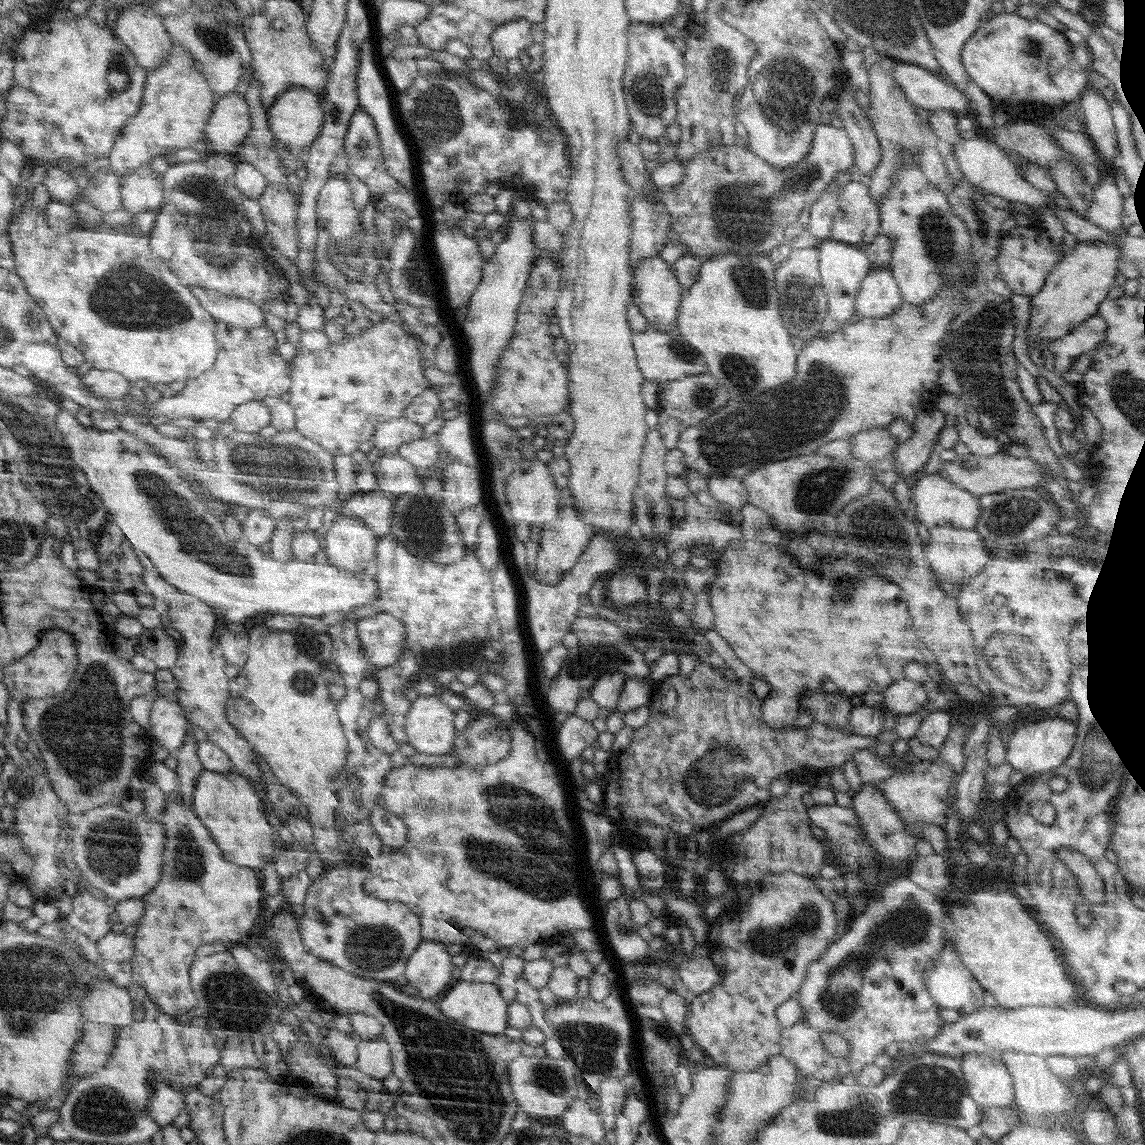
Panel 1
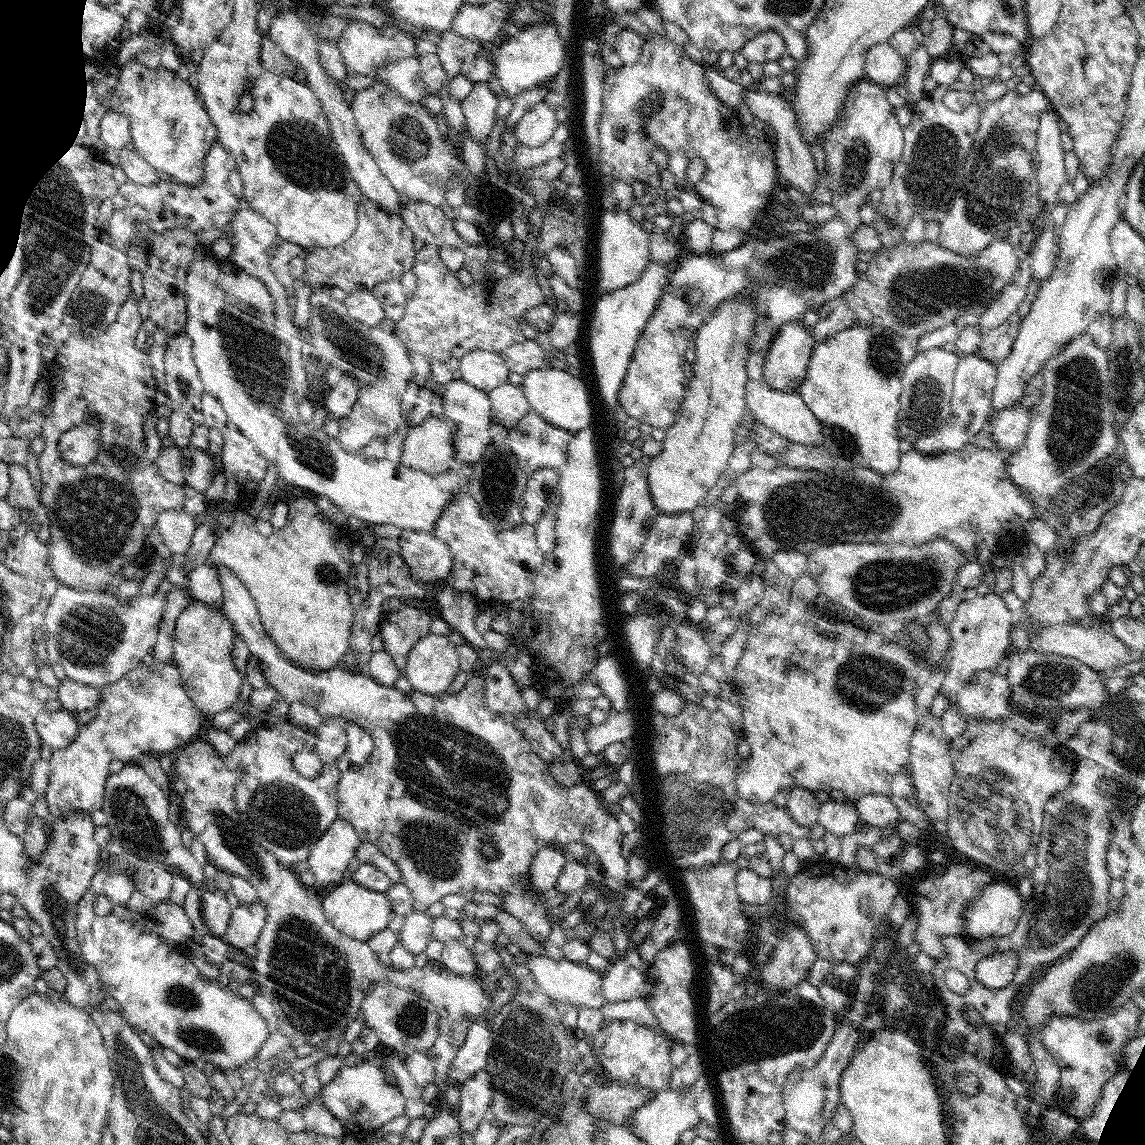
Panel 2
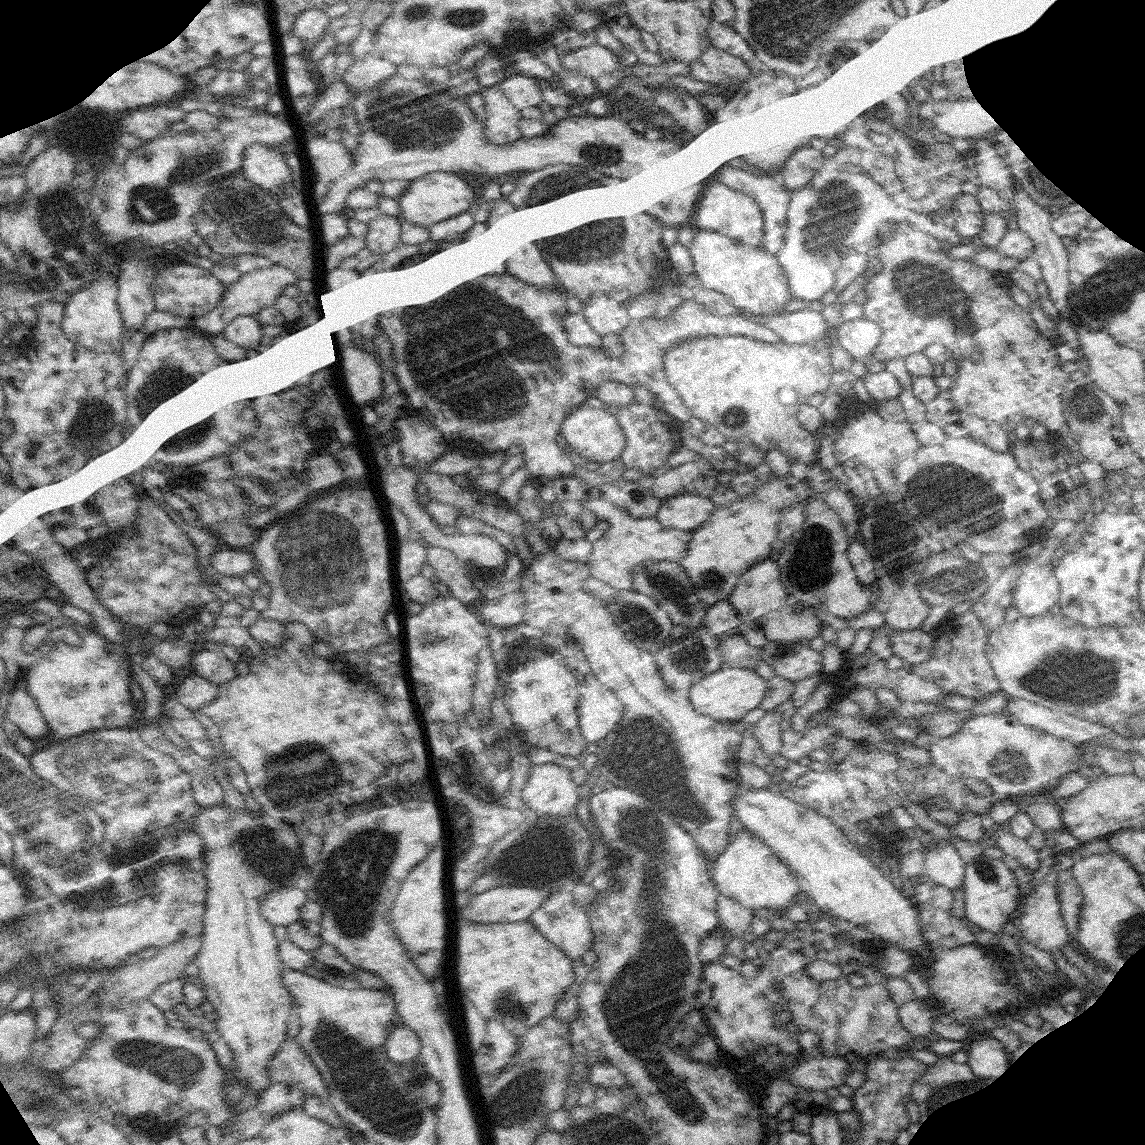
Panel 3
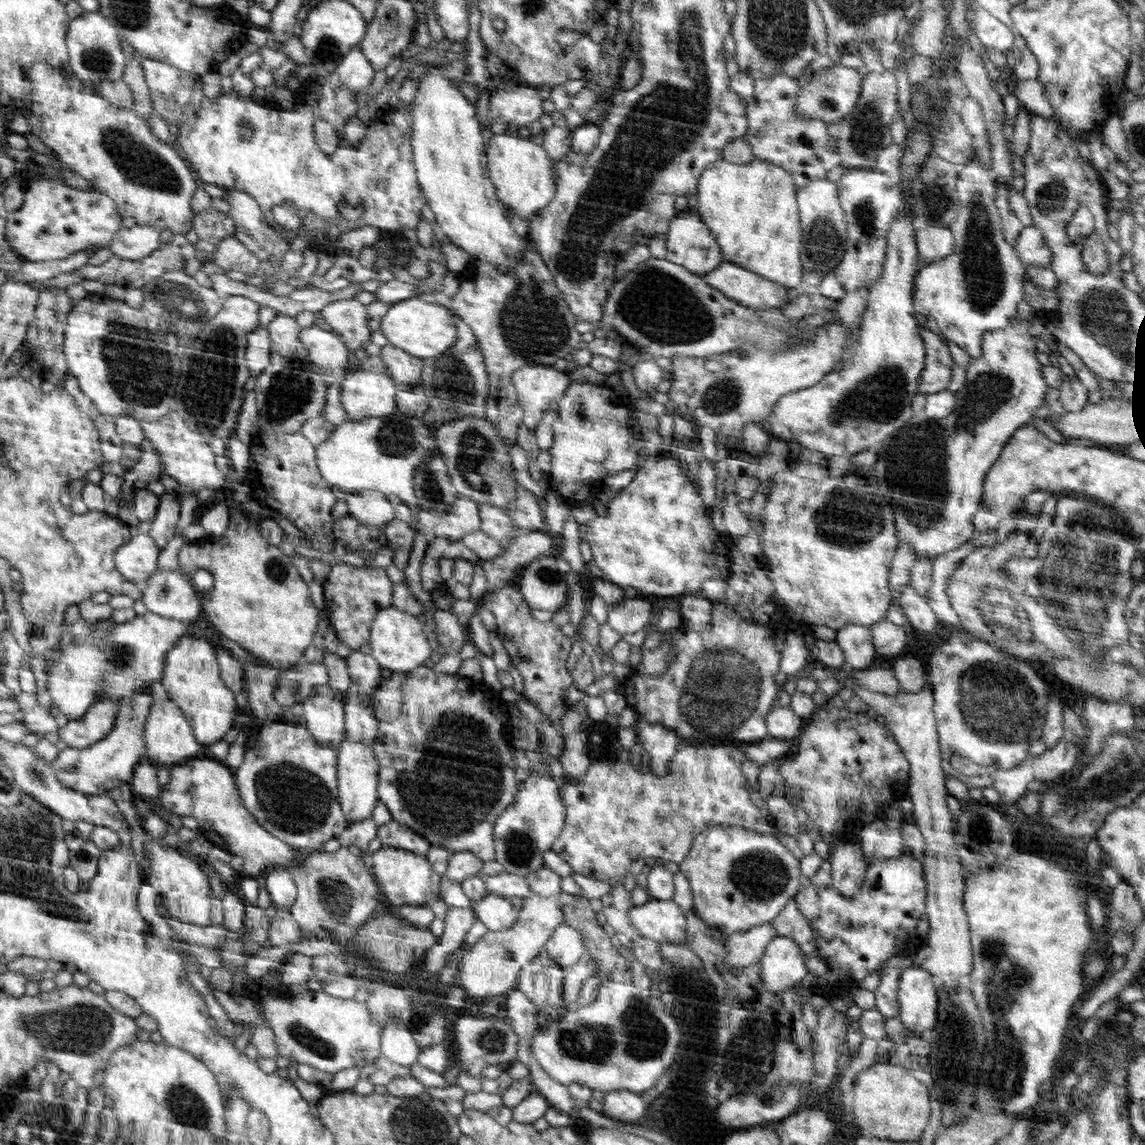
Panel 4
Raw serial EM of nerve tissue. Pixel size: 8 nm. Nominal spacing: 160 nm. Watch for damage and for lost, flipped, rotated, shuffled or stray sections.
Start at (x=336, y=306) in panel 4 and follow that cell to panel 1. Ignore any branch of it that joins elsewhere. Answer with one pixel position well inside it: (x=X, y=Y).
(x=391, y=435)

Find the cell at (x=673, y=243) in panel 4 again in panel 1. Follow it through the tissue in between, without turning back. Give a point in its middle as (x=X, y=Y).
(x=656, y=293)

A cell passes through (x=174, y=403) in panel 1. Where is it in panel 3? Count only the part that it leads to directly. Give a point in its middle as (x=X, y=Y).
(x=959, y=666)

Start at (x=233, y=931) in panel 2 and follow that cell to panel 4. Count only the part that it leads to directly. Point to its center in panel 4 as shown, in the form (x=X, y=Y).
(x=336, y=891)

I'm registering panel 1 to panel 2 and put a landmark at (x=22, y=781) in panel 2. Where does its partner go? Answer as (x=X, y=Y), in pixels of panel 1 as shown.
(x=115, y=1001)

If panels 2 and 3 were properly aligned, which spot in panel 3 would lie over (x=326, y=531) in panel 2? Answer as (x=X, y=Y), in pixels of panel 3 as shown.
(x=765, y=444)

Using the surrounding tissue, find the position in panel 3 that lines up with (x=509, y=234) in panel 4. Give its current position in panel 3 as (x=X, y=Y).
(x=718, y=820)

